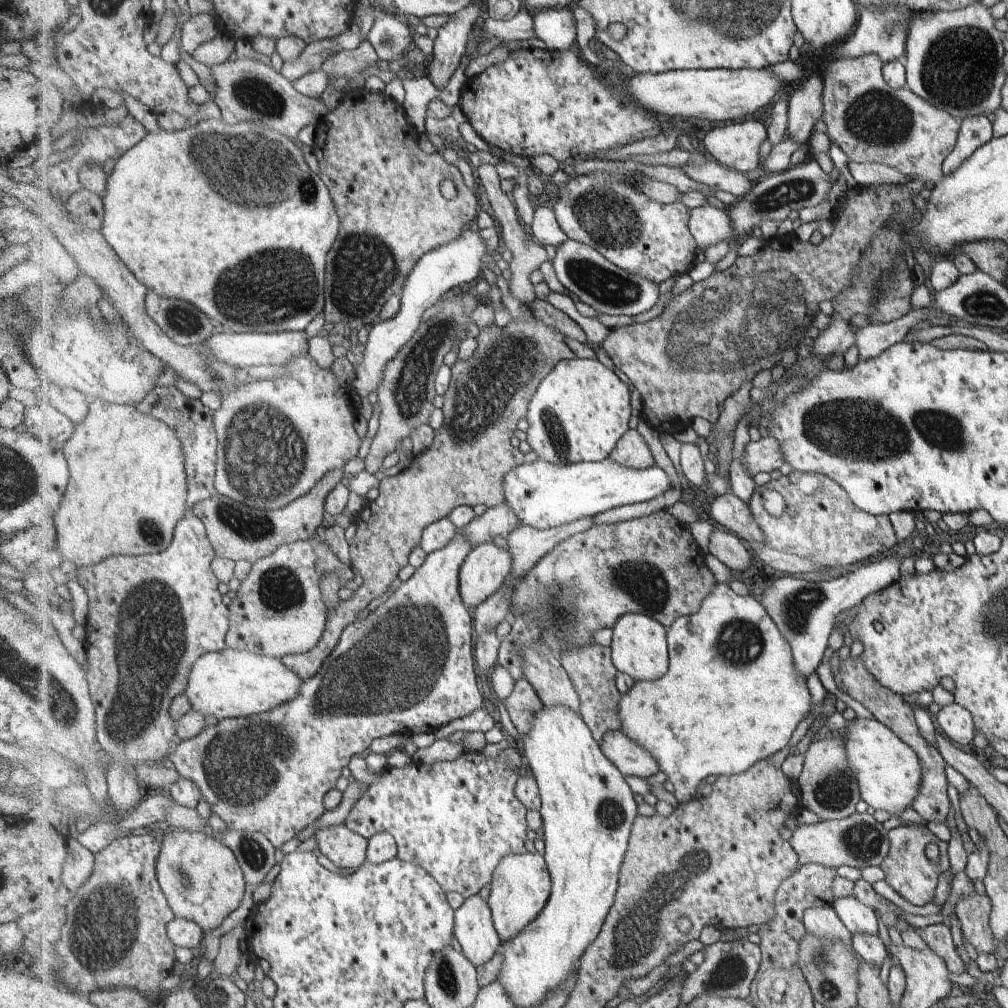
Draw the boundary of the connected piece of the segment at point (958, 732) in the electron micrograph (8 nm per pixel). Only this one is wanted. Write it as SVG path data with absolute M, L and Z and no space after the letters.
M953 702L942 707L935 715L935 729L943 733L951 742L969 744L975 732L971 713L961 705Z

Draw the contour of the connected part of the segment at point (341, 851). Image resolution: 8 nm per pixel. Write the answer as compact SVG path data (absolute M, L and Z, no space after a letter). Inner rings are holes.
M345 823L329 825L314 834L320 852L341 868L359 868L367 858L368 838Z

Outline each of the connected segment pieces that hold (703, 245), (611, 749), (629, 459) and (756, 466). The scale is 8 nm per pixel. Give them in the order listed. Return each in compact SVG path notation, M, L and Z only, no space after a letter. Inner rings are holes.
M715 204L691 209L690 229L703 252L710 246L728 242L734 236L731 217L727 209L718 210Z
M621 730L606 732L600 746L605 756L618 766L625 777L636 776L646 779L660 771L660 764L655 757Z
M629 429L621 437L609 459L634 469L646 469L655 465L649 446L636 429Z
M763 435L758 441L747 445L744 461L755 475L759 472L769 473L781 468L786 462L786 456L775 437Z

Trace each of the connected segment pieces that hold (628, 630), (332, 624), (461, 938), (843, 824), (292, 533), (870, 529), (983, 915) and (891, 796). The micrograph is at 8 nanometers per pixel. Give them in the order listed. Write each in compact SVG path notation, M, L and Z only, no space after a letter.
M629 613L615 624L612 640L612 659L619 671L636 681L654 681L663 678L670 669L668 628L658 618L643 613Z
M528 310L527 314L528 318L522 319L511 319L507 323L505 327L496 326L495 323L491 323L486 327L483 327L479 330L478 336L476 339L475 351L473 355L466 360L458 360L452 367L452 376L451 381L449 383L449 387L443 395L443 406L444 410L444 419L445 424L435 431L435 435L433 436L433 442L430 442L431 445L422 452L417 452L413 455L411 459L411 465L409 468L405 468L400 471L397 475L393 477L388 477L383 480L379 486L379 496L373 501L368 502L361 510L361 515L358 517L358 531L356 532L356 536L353 538L353 542L350 545L350 553L351 558L353 560L353 564L355 564L355 571L358 571L363 580L360 584L359 588L355 592L351 598L346 601L341 601L339 606L332 611L330 614L327 614L327 626L321 639L321 642L315 648L312 648L309 652L298 654L298 655L286 655L282 658L282 661L285 663L285 666L290 667L291 670L294 670L303 681L309 680L313 678L323 666L323 663L327 660L327 657L330 657L333 654L335 648L337 648L338 642L341 640L342 634L344 630L352 623L355 622L375 600L375 598L379 598L379 596L383 596L389 588L393 588L391 584L393 584L393 580L399 576L399 572L410 564L410 556L411 553L414 552L415 548L422 544L422 534L424 530L434 522L441 520L442 518L448 517L455 509L458 509L460 506L469 505L469 506L479 506L479 504L483 504L483 506L488 507L489 509L497 508L506 502L506 498L503 492L503 483L506 474L513 470L517 465L523 463L523 453L519 450L518 447L513 446L513 442L511 442L511 438L513 438L513 434L517 432L517 428L519 428L519 420L521 418L527 418L527 413L530 408L531 399L535 396L535 393L538 391L538 388L541 386L544 377L548 374L551 374L551 371L563 360L563 357L571 357L566 349L566 345L563 340L565 340L566 334L560 330L557 330L554 326L549 326L546 322L539 320L537 317L533 316Z
M477 893L456 910L456 938L463 954L478 968L489 962L503 943L488 901Z
M855 813L846 819L829 819L815 823L799 824L792 830L791 835L789 842L799 855L801 865L820 864L826 867L839 868L839 866L846 864L861 870L865 867L880 867L889 852L890 846L889 835L883 828L883 824L879 820L875 820L873 814L867 813Z
M343 469L331 470L310 493L280 509L263 510L256 504L245 506L243 503L235 502L235 499L217 494L195 505L191 513L206 523L207 534L217 557L228 558L235 562L246 560L254 565L262 558L271 556L282 544L306 539L315 534L323 524L327 496L339 483L346 481L346 476L343 474Z
M795 470L765 485L767 490L785 496L785 514L781 518L771 516L765 506L761 506L759 490L752 496L749 505L756 525L761 525L765 531L767 546L777 552L810 558L825 567L851 566L871 556L879 556L883 550L889 550L893 544L897 544L889 518L885 514L877 516L859 508L847 490L830 476Z
M975 892L972 896L960 899L954 907L954 914L960 922L962 940L968 942L977 955L993 953L998 948L989 923L991 905L986 894L980 896Z
M857 718L849 720L848 726L840 732L843 735L846 746L846 755L849 766L853 771L854 777L859 785L862 794L862 800L875 810L886 810L890 815L897 816L899 811L911 807L914 798L918 794L918 786L921 785L921 766L918 763L918 757L895 735L890 727L883 726L879 719Z

